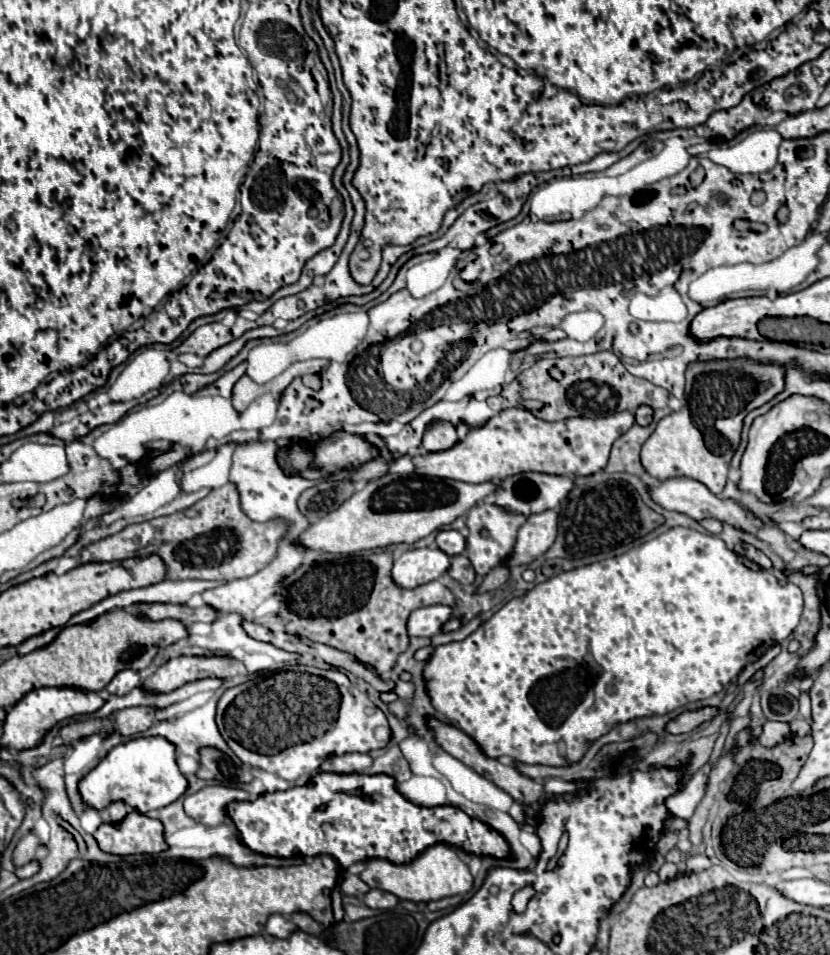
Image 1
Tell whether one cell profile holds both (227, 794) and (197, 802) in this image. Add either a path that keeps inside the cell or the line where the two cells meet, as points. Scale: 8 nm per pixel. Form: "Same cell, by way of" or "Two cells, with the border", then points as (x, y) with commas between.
Same cell, by way of (212, 797)

